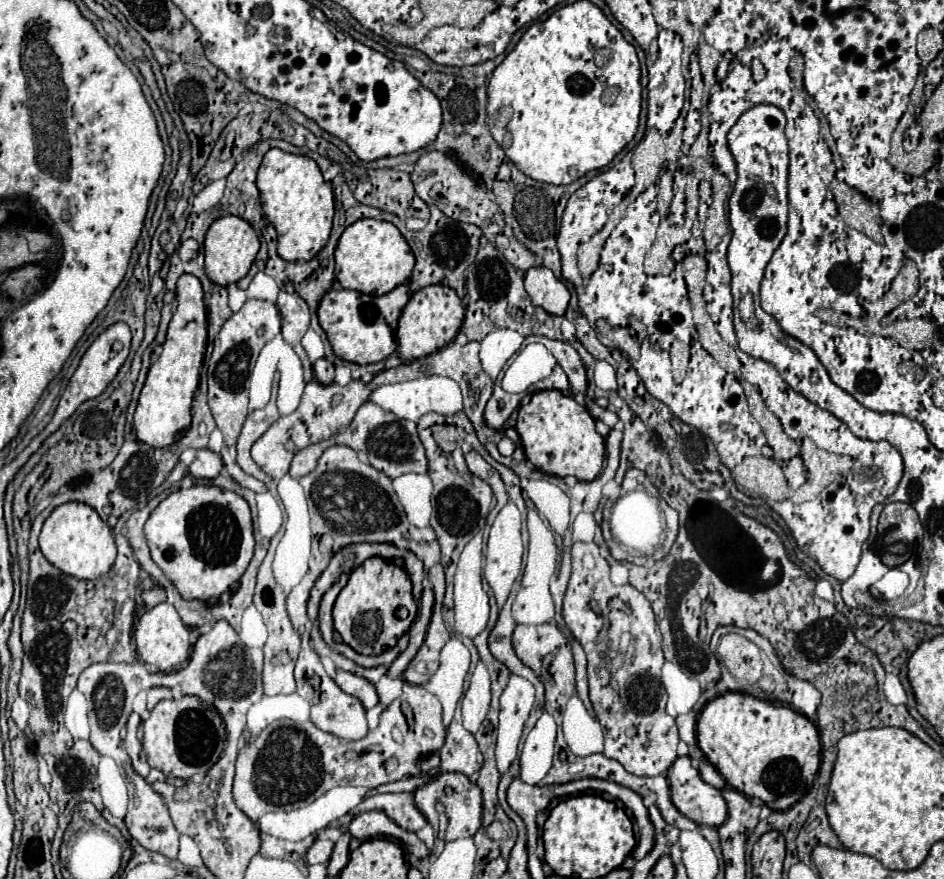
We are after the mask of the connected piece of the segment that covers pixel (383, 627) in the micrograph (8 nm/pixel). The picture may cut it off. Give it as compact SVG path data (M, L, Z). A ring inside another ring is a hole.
M370 557L350 573L346 587L340 591L334 603L332 617L336 631L342 635L344 643L348 643L356 653L380 655L380 649L394 647L396 641L408 631L416 617L416 609L418 607L412 597L412 583L406 571L392 561ZM398 607L406 607L410 611L408 619L396 617Z

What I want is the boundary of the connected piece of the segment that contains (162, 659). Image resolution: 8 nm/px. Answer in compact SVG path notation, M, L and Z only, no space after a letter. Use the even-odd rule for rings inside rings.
M160 603L152 609L148 609L138 623L134 625L134 643L136 643L136 653L140 661L156 665L158 671L170 673L174 671L182 661L190 657L190 641L188 641L188 627L182 623L180 615L170 603Z

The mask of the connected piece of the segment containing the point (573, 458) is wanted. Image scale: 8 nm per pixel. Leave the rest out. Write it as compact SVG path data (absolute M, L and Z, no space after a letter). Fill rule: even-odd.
M556 389L538 391L532 395L530 403L520 407L516 431L526 459L542 473L558 477L574 475L580 481L592 481L602 471L604 439L596 433L592 415L586 407Z

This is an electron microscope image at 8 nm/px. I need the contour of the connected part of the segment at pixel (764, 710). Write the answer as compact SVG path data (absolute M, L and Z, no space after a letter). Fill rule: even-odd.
M728 691L708 701L696 721L696 739L730 787L750 799L760 799L774 811L784 811L800 801L812 787L820 765L816 725L790 707L772 705L748 693Z

